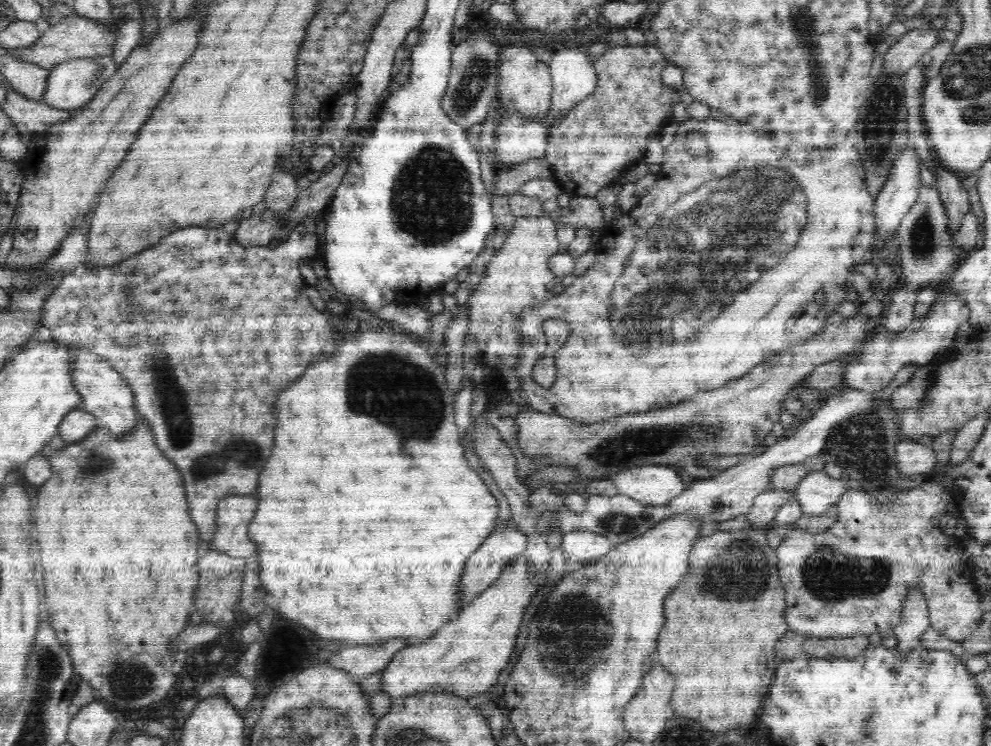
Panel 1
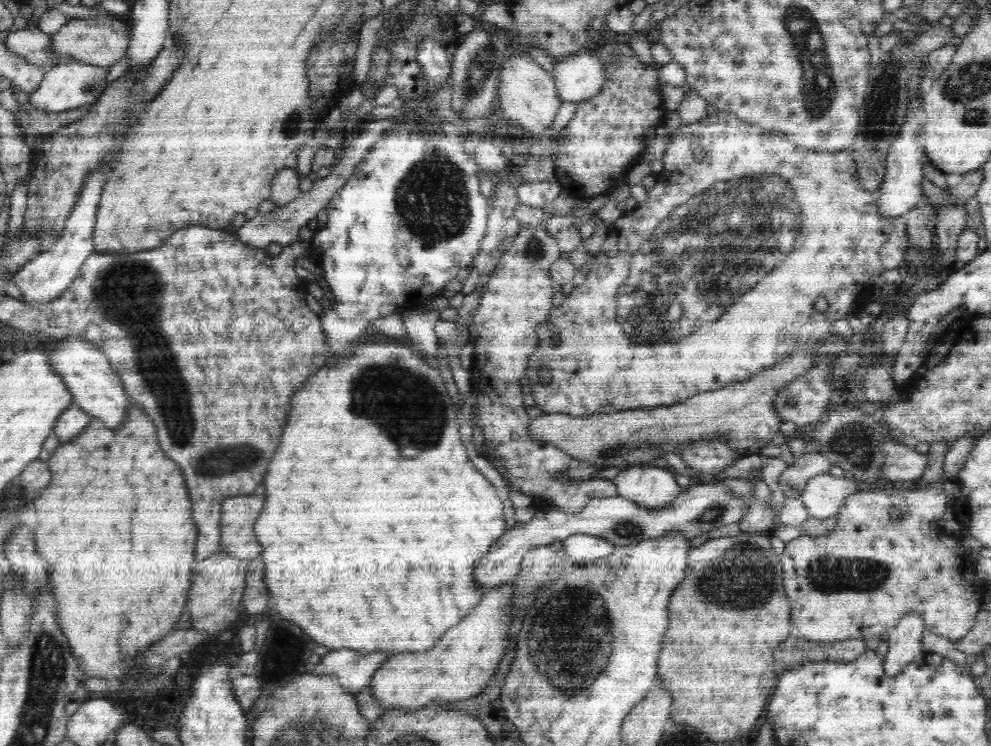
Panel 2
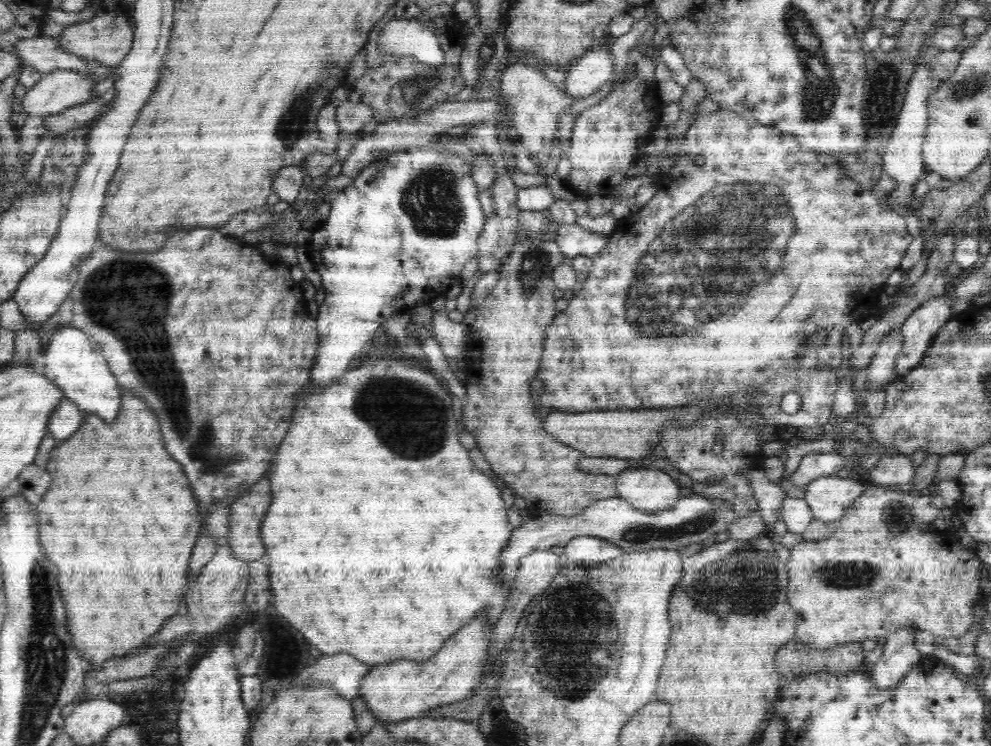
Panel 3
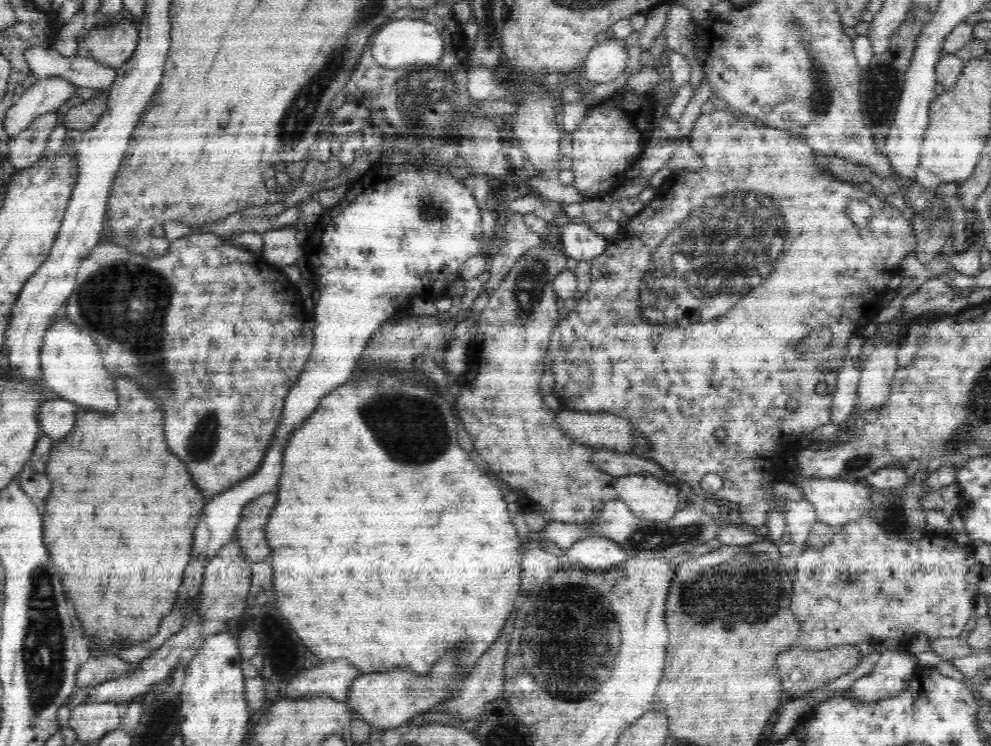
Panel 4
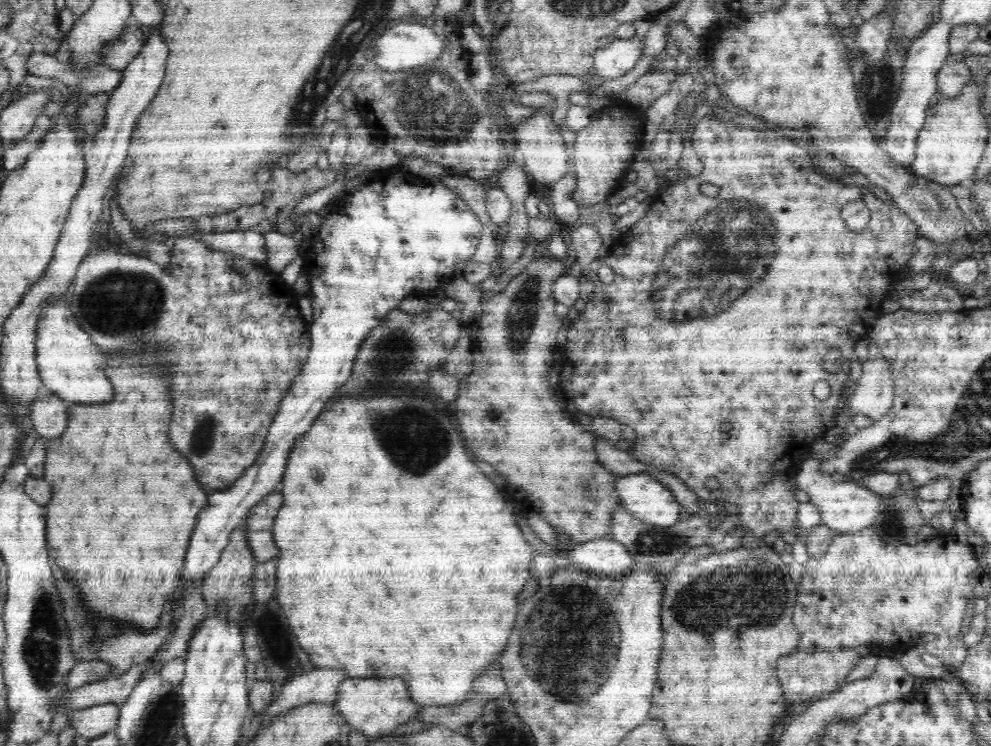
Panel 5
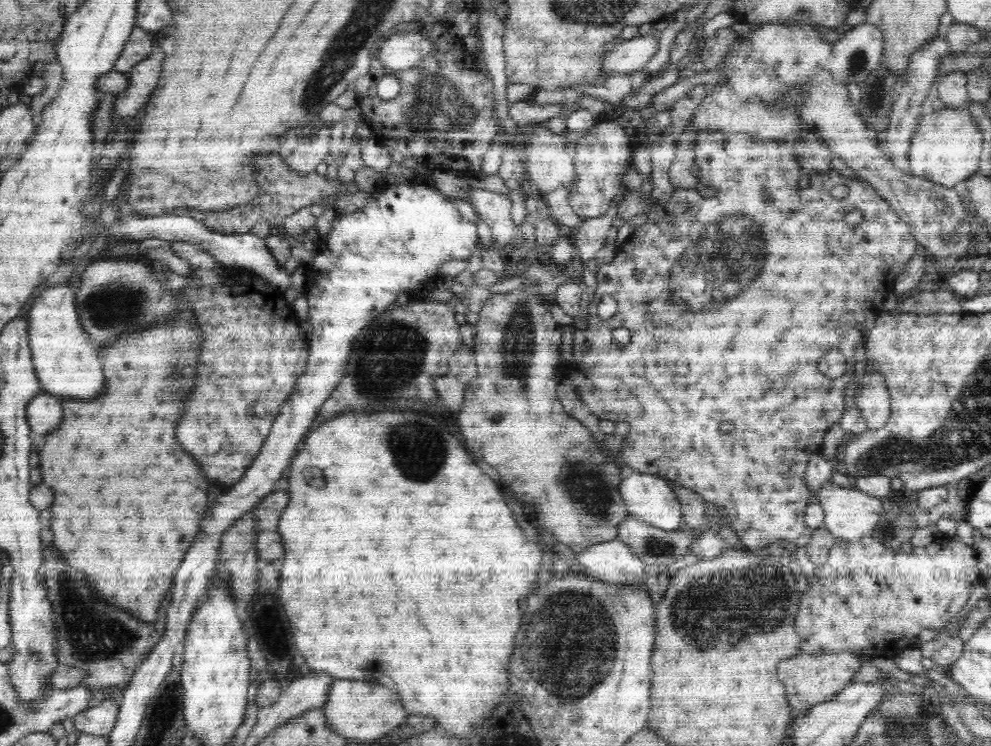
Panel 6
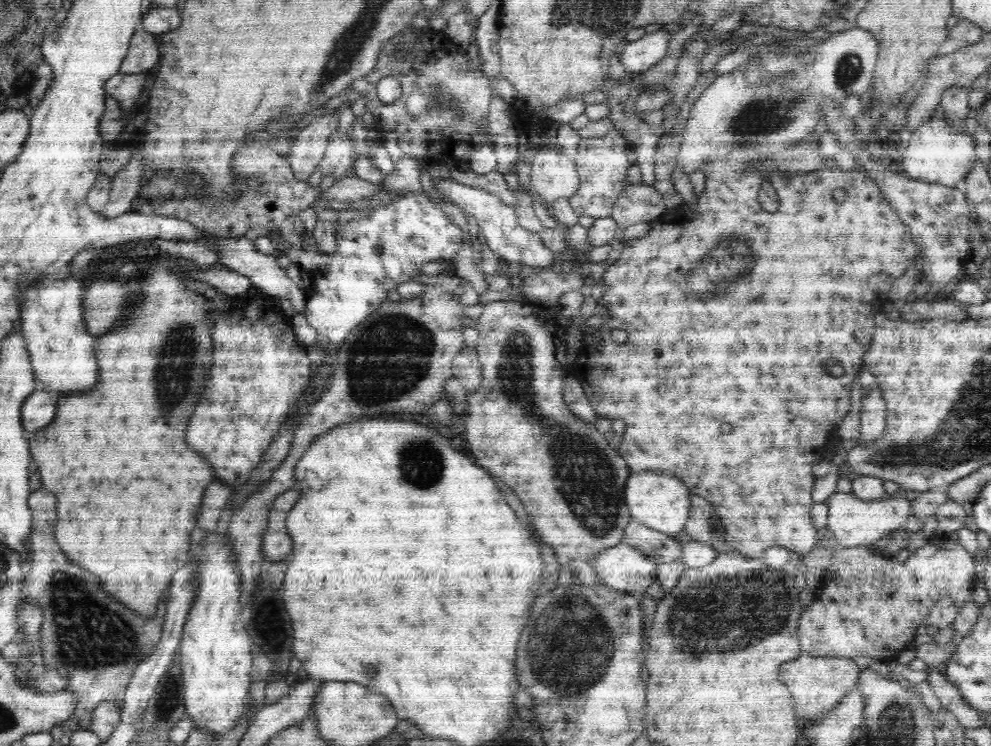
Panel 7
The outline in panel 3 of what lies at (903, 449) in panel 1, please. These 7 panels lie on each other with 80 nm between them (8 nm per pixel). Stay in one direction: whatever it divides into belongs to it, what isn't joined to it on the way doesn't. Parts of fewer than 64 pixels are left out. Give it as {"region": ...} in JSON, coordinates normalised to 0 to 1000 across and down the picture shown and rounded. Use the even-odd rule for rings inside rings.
{"region":[[[886,597],[883,601],[891,609],[891,614],[887,622],[878,630],[874,646],[881,651],[909,650],[916,654],[922,641],[921,617],[918,609],[905,609],[905,611],[898,613],[897,606]]]}

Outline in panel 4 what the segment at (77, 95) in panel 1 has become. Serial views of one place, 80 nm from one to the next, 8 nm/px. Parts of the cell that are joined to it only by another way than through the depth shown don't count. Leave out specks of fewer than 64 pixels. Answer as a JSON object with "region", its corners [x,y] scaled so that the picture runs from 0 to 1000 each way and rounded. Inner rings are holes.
{"region":[[[62,102],[38,106],[5,150],[3,176],[14,184],[26,174],[37,155],[57,150],[73,126],[77,126],[78,119],[68,105]]]}

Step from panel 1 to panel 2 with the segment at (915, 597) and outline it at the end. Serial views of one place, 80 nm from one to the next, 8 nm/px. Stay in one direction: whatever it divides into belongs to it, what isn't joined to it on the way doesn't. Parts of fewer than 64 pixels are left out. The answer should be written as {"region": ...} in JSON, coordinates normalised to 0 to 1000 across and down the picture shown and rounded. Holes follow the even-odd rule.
{"region":[[[914,820],[907,835],[897,847],[896,874],[892,885],[892,905],[904,908],[930,873],[929,853],[934,845],[932,830],[927,820]]]}

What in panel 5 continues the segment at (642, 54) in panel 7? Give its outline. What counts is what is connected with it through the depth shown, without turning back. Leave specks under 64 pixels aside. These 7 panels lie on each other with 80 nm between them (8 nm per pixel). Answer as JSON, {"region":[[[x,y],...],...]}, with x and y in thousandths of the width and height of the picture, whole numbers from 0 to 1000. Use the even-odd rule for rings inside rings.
{"region":[[[640,48],[637,52],[622,52],[599,72],[599,95],[597,109],[610,109],[636,97],[646,75],[650,58]]]}

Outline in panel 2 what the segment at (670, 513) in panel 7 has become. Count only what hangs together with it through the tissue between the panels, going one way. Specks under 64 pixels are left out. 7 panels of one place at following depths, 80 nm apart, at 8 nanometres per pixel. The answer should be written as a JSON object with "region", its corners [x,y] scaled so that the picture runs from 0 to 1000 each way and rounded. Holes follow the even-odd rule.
{"region":[[[657,621],[634,626],[624,634],[619,643],[623,651],[624,664],[652,681],[670,680],[678,673],[690,655],[684,649],[685,638],[677,634],[668,621]]]}

